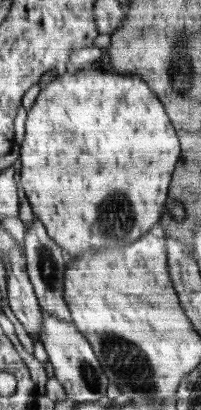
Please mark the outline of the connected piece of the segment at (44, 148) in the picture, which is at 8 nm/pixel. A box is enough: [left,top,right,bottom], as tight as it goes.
[18,67,180,258]

